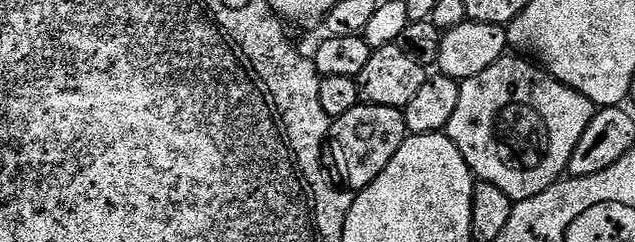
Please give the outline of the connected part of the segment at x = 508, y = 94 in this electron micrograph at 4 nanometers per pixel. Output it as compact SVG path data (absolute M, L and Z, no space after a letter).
M506 56L495 60L491 68L483 68L479 76L471 76L461 82L459 105L455 107L455 116L451 116L447 133L473 171L474 179L495 184L499 192L516 204L531 196L539 196L562 181L575 152L575 144L579 144L579 136L587 132L587 124L591 124L594 113L593 102L575 92L575 88L553 78L524 57Z

